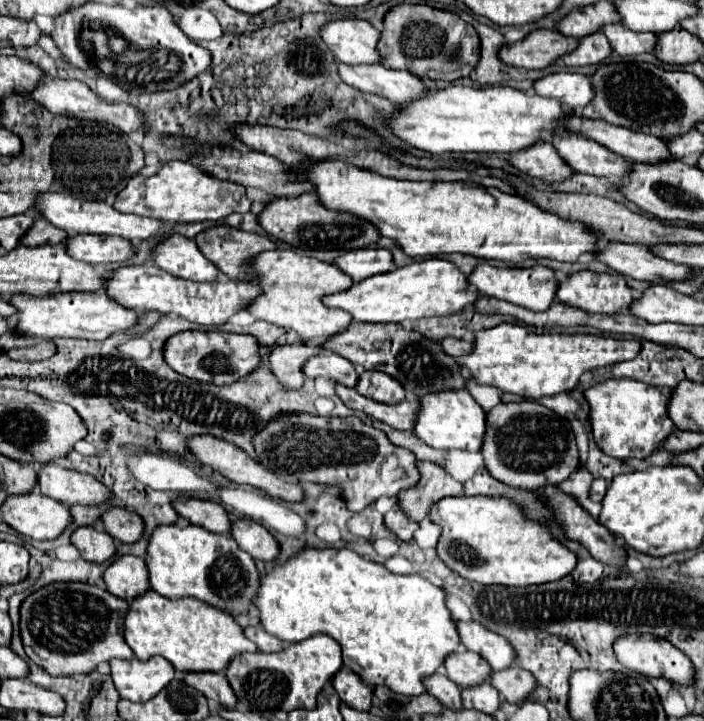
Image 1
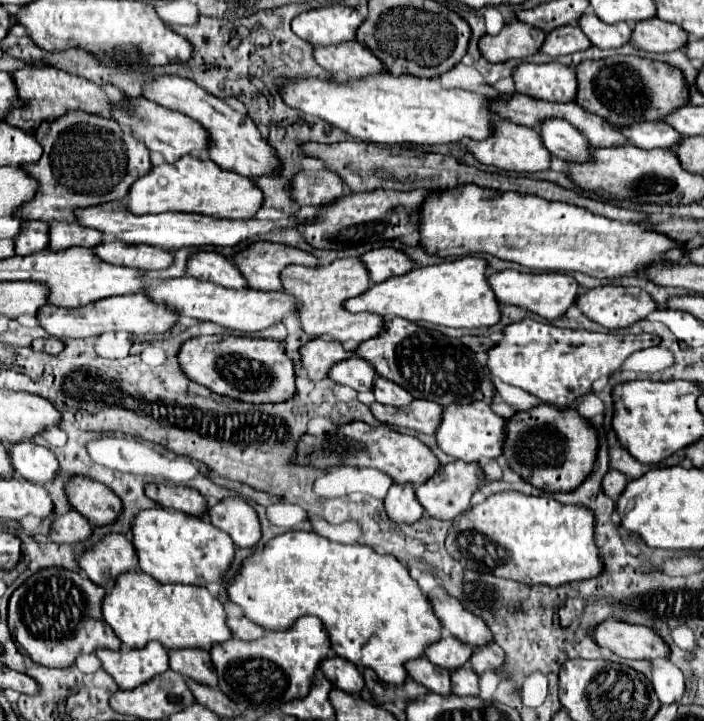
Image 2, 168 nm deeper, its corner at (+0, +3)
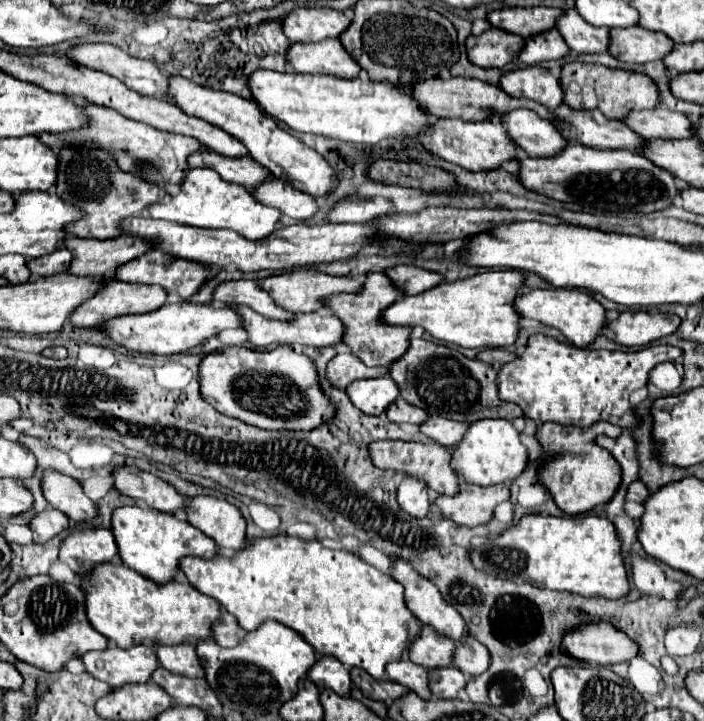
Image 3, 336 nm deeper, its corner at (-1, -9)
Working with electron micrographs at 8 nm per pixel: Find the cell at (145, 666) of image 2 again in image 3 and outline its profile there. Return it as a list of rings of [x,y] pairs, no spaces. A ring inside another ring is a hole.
[[[139,644],[135,648],[109,646],[105,650],[91,650],[85,652],[81,660],[91,676],[107,682],[111,688],[147,682],[153,670],[159,666],[155,648],[151,644]]]

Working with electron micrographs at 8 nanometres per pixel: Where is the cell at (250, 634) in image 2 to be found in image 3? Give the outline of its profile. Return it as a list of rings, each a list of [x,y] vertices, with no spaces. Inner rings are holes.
[[[223,610],[219,620],[215,622],[215,626],[211,626],[211,636],[221,646],[235,646],[235,644],[239,644],[243,630],[239,628],[237,620],[229,612]]]

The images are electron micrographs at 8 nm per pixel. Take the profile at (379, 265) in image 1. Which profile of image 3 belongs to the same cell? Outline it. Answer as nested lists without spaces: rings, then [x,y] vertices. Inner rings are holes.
[[[395,266],[385,272],[399,290],[403,290],[407,296],[425,292],[427,288],[435,288],[439,282],[443,282],[443,276],[431,270],[423,270],[417,266]]]

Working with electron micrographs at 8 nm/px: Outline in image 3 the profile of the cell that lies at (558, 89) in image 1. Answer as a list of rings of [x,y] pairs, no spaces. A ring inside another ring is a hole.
[[[527,66],[513,72],[505,72],[499,80],[499,86],[505,94],[513,98],[527,98],[545,108],[553,110],[563,102],[563,90],[555,76],[547,68]]]

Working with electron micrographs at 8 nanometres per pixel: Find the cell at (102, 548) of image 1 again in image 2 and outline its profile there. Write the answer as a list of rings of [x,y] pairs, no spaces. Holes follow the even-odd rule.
[[[70,510],[68,514],[56,516],[56,520],[52,524],[52,530],[50,530],[52,542],[58,542],[58,544],[84,542],[90,536],[92,536],[90,522],[76,510]]]

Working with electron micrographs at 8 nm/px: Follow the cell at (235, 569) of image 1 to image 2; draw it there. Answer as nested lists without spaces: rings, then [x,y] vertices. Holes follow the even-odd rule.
[[[166,508],[142,510],[134,520],[132,532],[140,570],[160,584],[206,586],[210,582],[222,582],[224,572],[228,572],[234,562],[234,542],[230,536],[204,518],[194,518]]]

